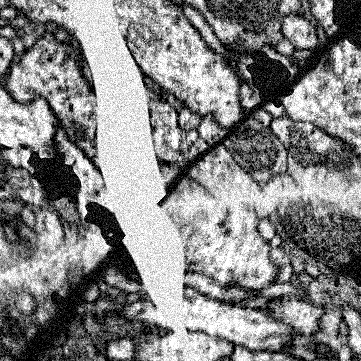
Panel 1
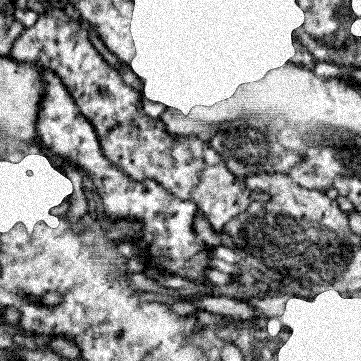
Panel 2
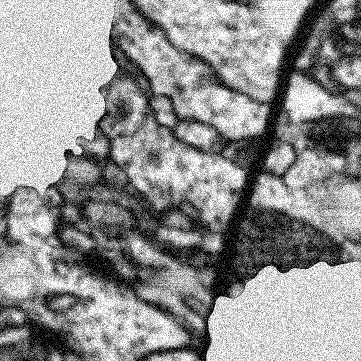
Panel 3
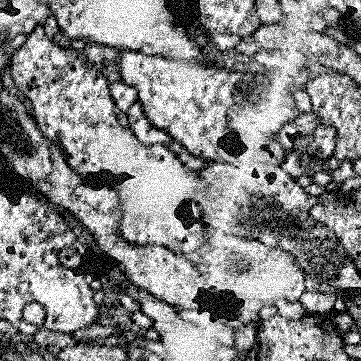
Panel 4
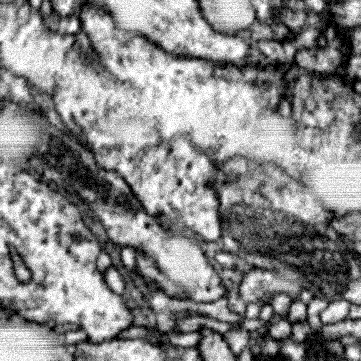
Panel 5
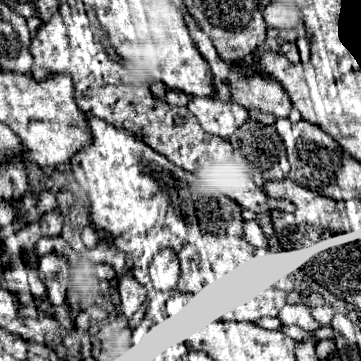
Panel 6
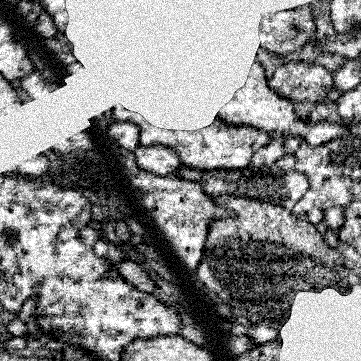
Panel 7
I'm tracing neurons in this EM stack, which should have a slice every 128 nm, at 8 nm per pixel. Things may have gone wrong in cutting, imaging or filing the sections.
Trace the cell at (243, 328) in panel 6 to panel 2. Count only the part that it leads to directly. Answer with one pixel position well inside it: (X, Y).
(116, 331)

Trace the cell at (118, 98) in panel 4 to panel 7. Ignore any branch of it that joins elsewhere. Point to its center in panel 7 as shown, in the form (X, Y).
(125, 133)

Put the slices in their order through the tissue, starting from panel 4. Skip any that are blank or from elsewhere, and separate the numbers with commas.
4, 5, 7, 3, 2, 1, 6

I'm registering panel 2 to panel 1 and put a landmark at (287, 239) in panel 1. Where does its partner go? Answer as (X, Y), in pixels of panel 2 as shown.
(262, 252)

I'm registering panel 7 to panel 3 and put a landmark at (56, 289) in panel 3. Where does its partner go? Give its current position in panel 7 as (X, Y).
(64, 290)

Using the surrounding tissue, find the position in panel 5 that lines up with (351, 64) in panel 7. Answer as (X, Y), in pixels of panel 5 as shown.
(341, 35)

